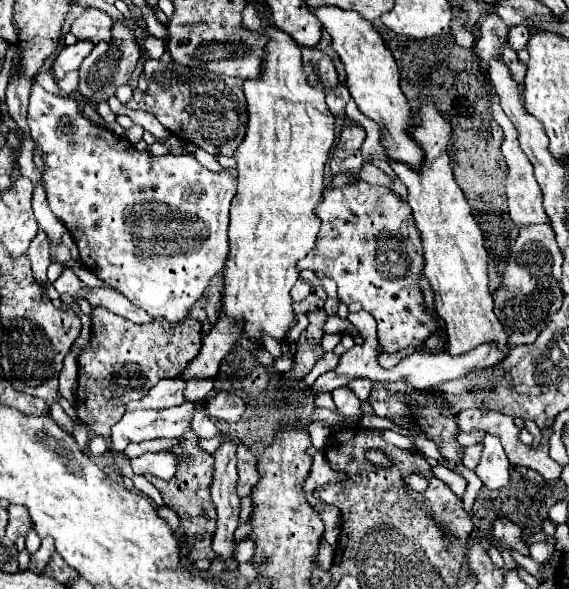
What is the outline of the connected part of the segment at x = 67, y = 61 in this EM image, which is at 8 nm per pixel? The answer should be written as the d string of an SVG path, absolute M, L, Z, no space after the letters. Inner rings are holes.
M79 41L75 45L69 45L69 47L63 47L59 51L59 55L53 59L53 65L51 65L51 77L55 81L61 81L69 71L73 69L79 69L81 61L91 53L93 49L93 43L89 41Z

